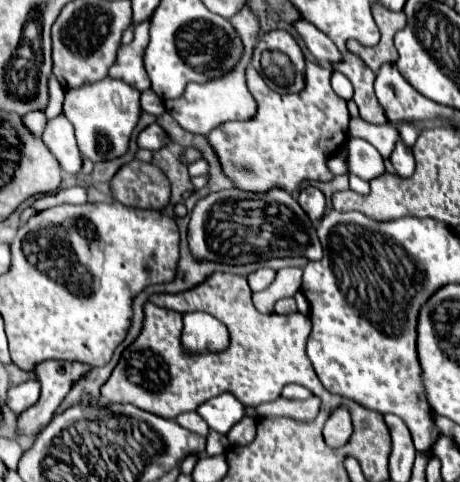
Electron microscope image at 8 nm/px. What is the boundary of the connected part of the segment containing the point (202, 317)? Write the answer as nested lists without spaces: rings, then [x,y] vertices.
[[[187,312],[183,314],[183,350],[187,356],[197,356],[205,352],[223,352],[229,346],[227,328],[205,312]]]

